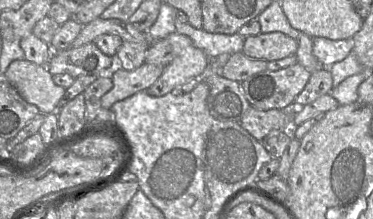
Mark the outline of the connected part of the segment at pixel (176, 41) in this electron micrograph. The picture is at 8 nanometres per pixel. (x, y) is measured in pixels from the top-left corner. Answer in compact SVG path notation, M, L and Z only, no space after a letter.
M177 32L165 38L172 46L174 58L161 76L145 91L155 97L171 93L176 87L202 76L209 67L209 57L186 35Z

